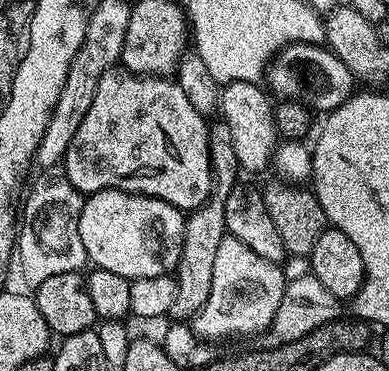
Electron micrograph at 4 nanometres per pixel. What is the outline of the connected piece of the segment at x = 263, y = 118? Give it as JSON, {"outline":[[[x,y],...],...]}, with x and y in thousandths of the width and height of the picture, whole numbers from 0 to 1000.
{"outline":[[[596,218],[563,245],[563,299],[571,323],[586,334],[596,399],[614,450],[632,466],[686,453],[702,434],[715,396],[715,350],[707,345],[704,280],[692,251],[666,226],[643,218]]]}

